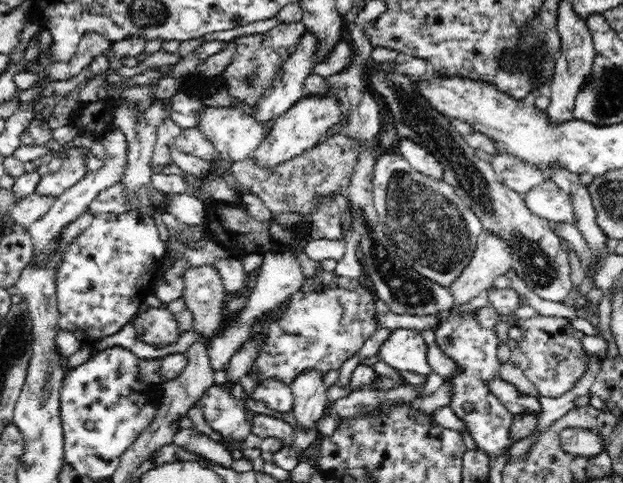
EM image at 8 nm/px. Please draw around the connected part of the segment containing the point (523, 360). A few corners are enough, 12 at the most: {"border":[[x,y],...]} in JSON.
{"border":[[564,317],[524,321],[509,362],[541,396],[586,371],[584,333]]}

